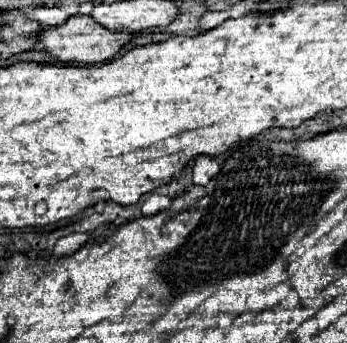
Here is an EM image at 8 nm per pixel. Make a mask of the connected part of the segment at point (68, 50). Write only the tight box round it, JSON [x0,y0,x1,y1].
[37,16,131,64]

